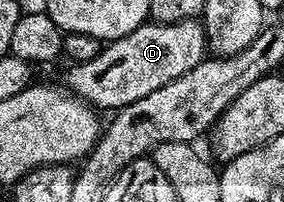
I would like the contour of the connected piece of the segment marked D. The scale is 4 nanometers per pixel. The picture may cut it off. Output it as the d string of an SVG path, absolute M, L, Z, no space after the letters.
M184 19L175 23L154 23L146 21L136 27L131 33L123 37L106 42L101 51L91 61L74 63L65 75L64 86L74 95L78 95L83 102L94 109L113 107L120 109L147 97L147 93L155 93L155 89L163 89L175 77L183 77L195 65L199 65L207 57L207 40L205 37L205 24L197 19Z

